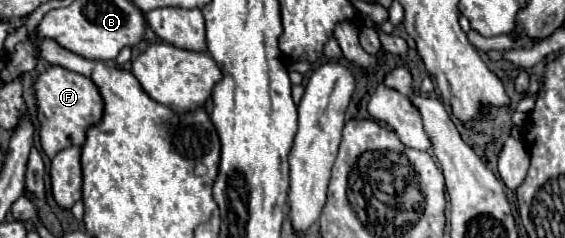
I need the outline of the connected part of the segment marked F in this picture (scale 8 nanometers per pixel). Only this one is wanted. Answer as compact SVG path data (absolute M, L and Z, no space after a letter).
M59 65L47 67L47 71L43 71L37 77L33 85L33 95L37 99L39 139L49 159L53 159L61 149L67 149L71 145L77 145L77 147L83 145L85 129L99 123L103 115L103 101L97 85L89 77L73 73Z

